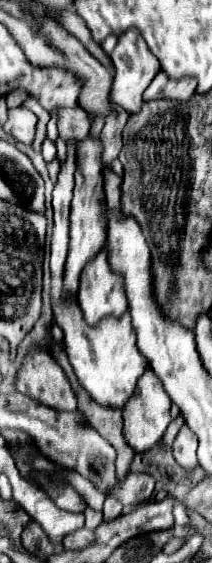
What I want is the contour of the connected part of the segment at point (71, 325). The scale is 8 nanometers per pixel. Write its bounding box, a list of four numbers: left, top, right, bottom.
[51,139,147,409]

